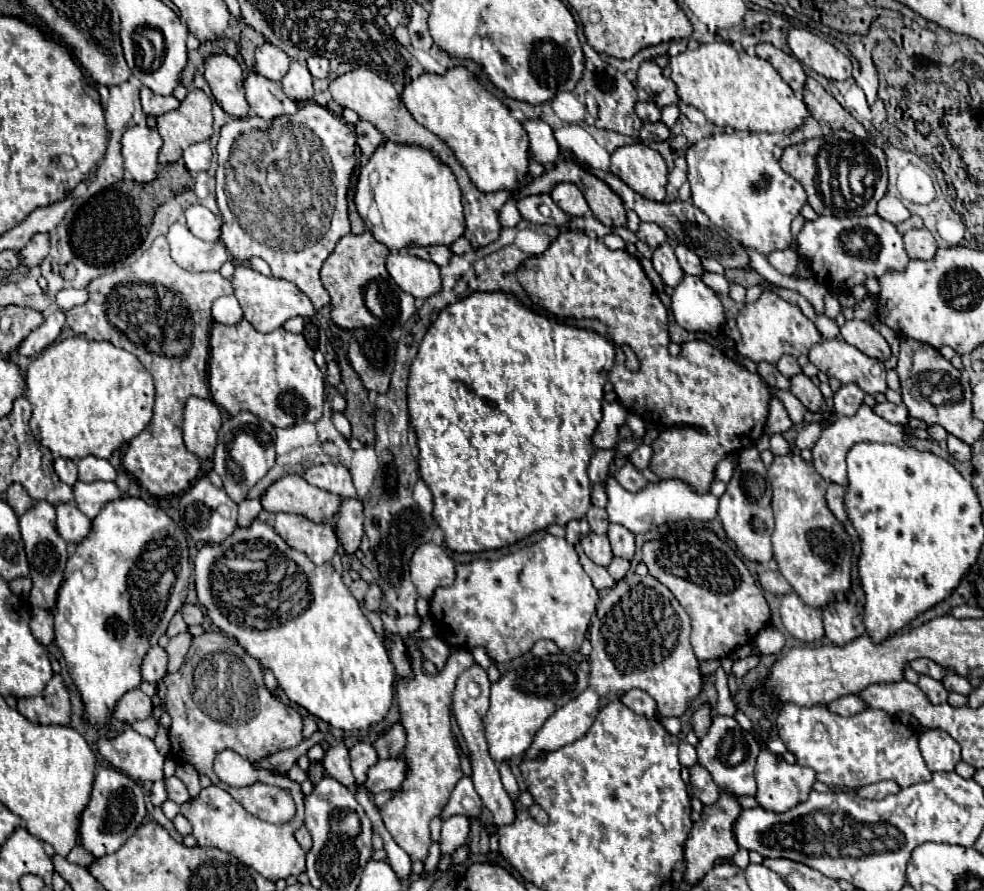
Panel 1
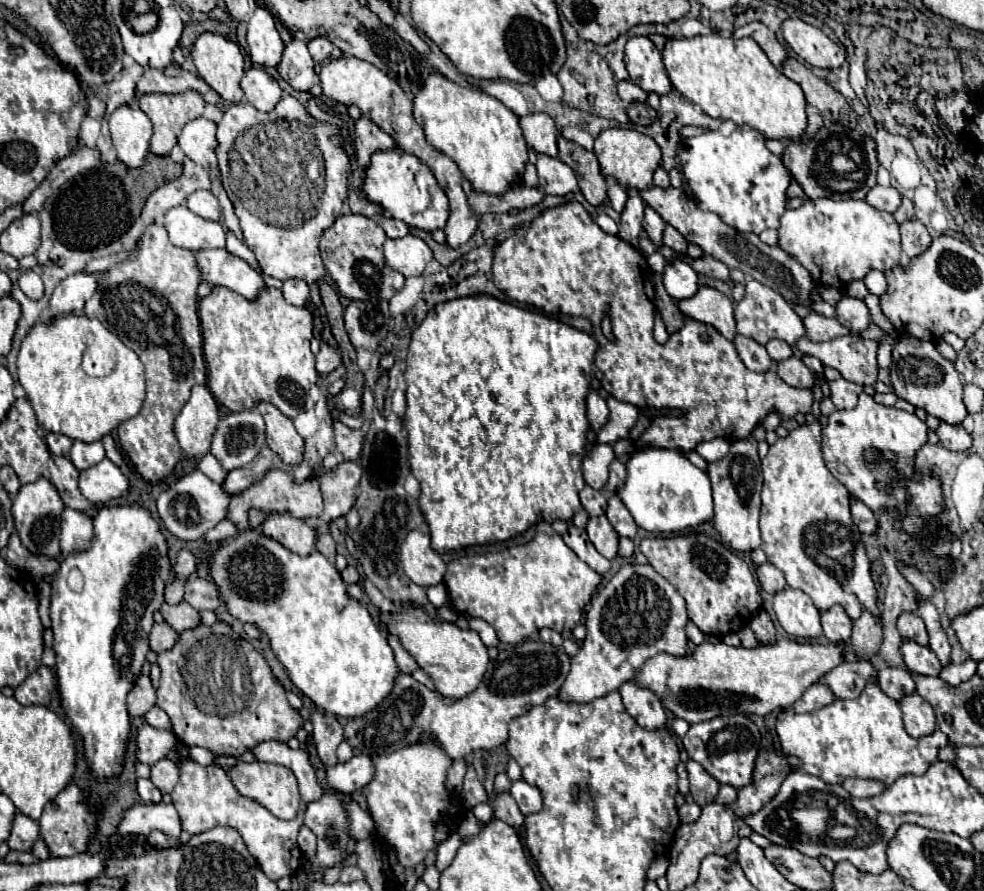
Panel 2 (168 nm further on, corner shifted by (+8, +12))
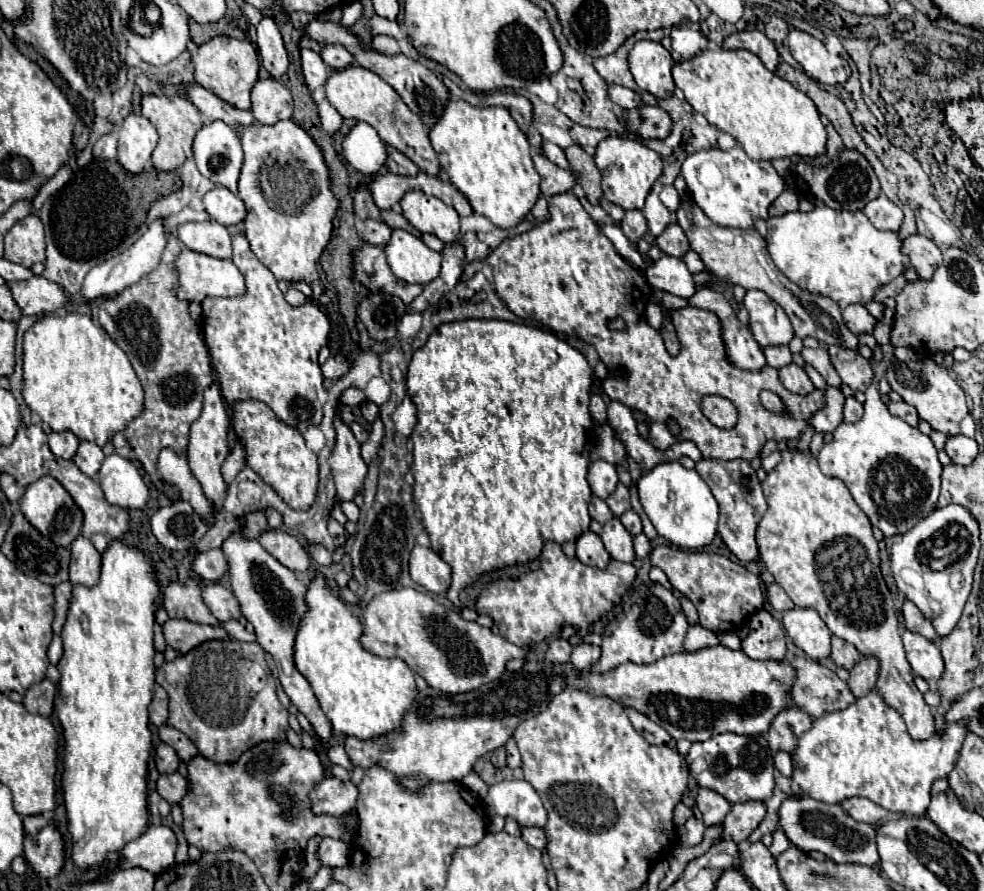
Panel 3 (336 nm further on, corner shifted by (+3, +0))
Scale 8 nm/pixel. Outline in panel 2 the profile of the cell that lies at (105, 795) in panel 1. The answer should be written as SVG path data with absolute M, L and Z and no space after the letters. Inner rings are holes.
M67 786L57 798L45 804L39 822L39 834L53 858L75 856L87 850L87 840L95 834L95 810L87 804L85 794L77 786Z

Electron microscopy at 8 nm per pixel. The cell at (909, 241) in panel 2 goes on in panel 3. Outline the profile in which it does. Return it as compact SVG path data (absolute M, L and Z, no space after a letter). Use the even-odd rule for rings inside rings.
M922 234L908 236L904 240L904 244L902 244L902 252L908 254L910 264L918 270L922 280L930 280L934 270L942 262L942 254L940 254L938 246L930 238L926 238Z

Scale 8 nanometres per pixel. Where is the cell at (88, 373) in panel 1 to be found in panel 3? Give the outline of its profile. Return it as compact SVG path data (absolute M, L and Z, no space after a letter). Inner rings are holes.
M78 312L64 316L48 314L24 334L24 400L52 432L70 430L78 440L96 440L98 446L104 446L112 434L124 430L132 418L140 416L144 410L144 388L128 356L112 342L102 326L92 322L92 318Z

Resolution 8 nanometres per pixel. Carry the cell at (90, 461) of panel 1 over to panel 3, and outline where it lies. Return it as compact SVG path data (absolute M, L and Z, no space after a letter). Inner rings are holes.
M80 442L76 456L72 458L74 464L90 478L96 478L102 462L104 462L104 452L96 442Z

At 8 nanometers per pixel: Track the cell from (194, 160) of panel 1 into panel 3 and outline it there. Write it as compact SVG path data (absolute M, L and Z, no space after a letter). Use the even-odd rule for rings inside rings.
M204 124L194 138L192 152L202 176L232 192L238 190L236 184L242 168L242 146L228 124Z

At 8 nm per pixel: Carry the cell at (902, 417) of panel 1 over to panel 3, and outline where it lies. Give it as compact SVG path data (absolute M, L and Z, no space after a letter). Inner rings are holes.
M888 402L888 410L892 416L898 416L902 418L904 422L908 422L910 426L918 426L918 414L916 414L916 408L906 404L906 402Z

